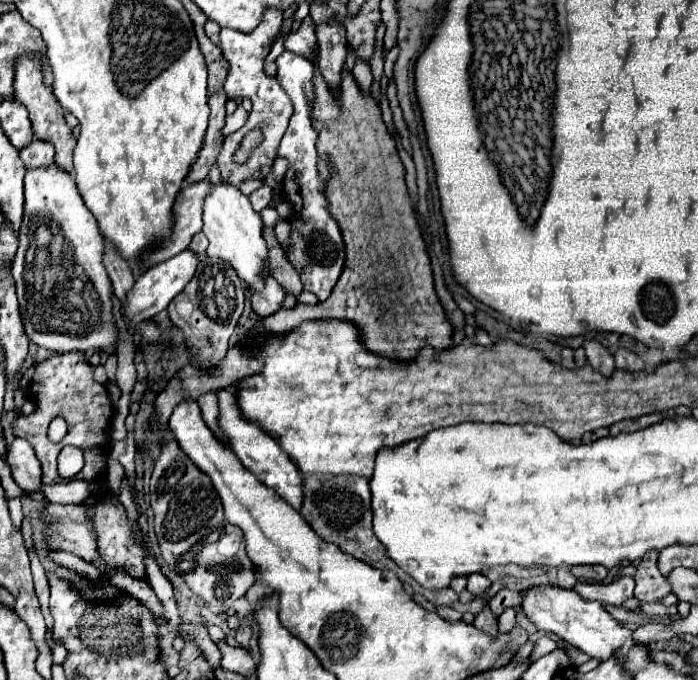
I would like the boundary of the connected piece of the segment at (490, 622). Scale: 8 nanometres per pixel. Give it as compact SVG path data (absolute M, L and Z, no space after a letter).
M483 605L483 611L479 613L479 615L475 615L475 625L479 627L479 629L485 629L485 631L489 631L489 633L493 633L495 635L495 631L497 631L497 623L495 623L495 615L491 613L491 609L489 609L489 605Z

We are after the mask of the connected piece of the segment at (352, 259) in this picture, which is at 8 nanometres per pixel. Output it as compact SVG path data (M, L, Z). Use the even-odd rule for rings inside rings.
M315 65L315 109L313 109L313 125L319 131L319 141L317 141L317 151L321 157L329 157L333 165L333 173L329 175L329 169L325 163L319 163L319 173L321 177L329 177L327 183L327 199L333 217L339 221L341 231L343 231L343 241L345 241L345 251L347 251L347 261L345 269L329 295L325 303L319 305L307 305L307 303L297 303L291 309L279 309L277 313L261 319L257 325L257 331L261 333L263 329L273 333L273 335L283 335L289 333L293 327L299 327L305 321L311 319L345 319L353 321L363 335L363 343L369 351L387 355L391 359L399 361L409 361L417 355L417 351L423 345L431 345L435 349L449 349L451 343L451 333L453 327L445 317L445 311L435 295L433 287L433 273L431 273L431 261L425 251L425 241L421 237L421 227L417 223L415 211L411 207L411 199L407 193L405 185L405 167L399 159L397 145L391 139L383 119L381 111L375 103L373 97L363 97L353 75L343 71L343 81L341 81L341 99L337 99L321 73L317 71Z

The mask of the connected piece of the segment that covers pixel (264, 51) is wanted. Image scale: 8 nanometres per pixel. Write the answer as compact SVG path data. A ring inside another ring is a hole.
M267 9L265 19L261 21L261 25L253 33L221 29L221 51L223 51L223 57L231 63L229 77L225 81L225 93L227 93L229 99L249 97L251 103L253 103L253 111L249 113L249 119L245 121L243 127L225 137L221 153L217 157L217 167L221 171L221 181L227 181L227 185L235 185L237 189L243 185L243 181L249 181L249 179L265 181L265 177L269 175L269 171L273 167L273 161L277 157L279 141L281 141L281 137L287 129L289 117L293 114L291 99L287 97L287 93L283 93L283 87L279 85L279 77L277 75L271 77L271 75L265 73L265 57L269 55L273 41L281 33L281 27L283 27L283 15L277 9ZM257 125L263 127L263 135L265 135L263 143L255 149L255 153L249 157L249 161L245 165L233 163L231 157L239 148L245 133L248 133Z

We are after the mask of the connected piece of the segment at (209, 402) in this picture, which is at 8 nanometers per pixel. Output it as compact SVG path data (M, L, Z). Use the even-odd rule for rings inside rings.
M207 393L207 395L201 395L199 397L199 407L201 407L201 413L203 413L203 419L205 419L205 423L213 429L213 433L221 439L221 441L225 441L223 439L223 435L221 435L221 431L219 429L215 429L215 421L217 421L217 397L215 397L215 393Z

